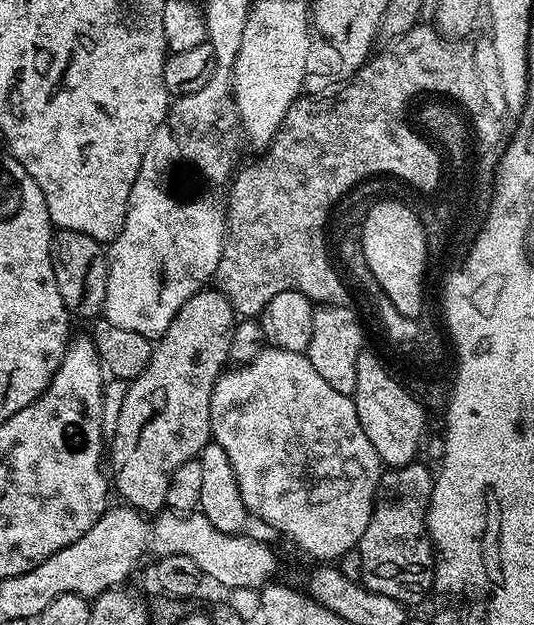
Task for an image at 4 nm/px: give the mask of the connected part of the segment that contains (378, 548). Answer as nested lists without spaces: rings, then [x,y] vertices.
[[[421,462],[383,471],[378,483],[378,494],[374,498],[374,513],[368,522],[368,530],[364,530],[357,547],[362,567],[361,583],[376,594],[388,594],[388,598],[396,598],[407,606],[420,603],[426,595],[429,597],[434,587],[436,557],[430,535],[426,533],[426,511],[434,489],[434,477],[435,473],[431,469],[429,472]]]

